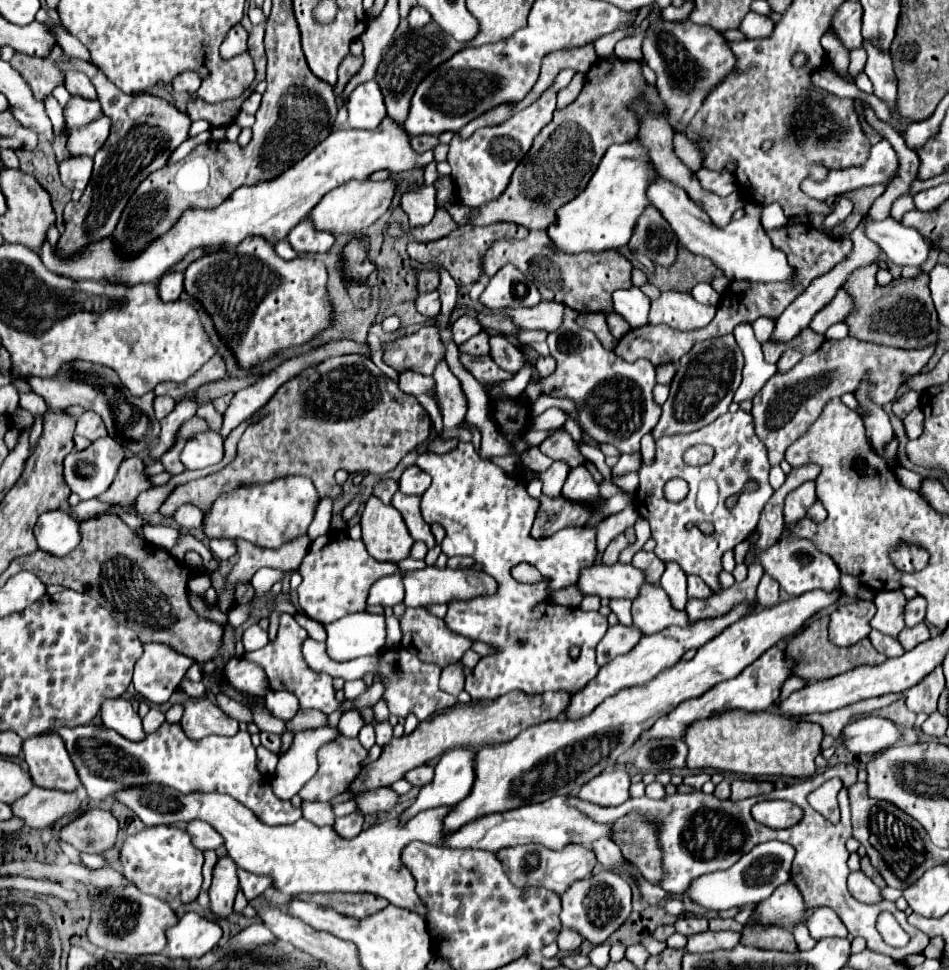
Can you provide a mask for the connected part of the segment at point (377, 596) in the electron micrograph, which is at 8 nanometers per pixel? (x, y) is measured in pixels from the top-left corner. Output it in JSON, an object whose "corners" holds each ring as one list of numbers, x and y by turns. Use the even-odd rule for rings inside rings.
{"corners":[[394,574,394,576,386,576,386,578,380,578,378,582,374,582,374,586,370,588,370,594,368,594,368,604,376,606,390,606,394,608,396,604,404,602,404,586,402,586,402,578,400,574]]}

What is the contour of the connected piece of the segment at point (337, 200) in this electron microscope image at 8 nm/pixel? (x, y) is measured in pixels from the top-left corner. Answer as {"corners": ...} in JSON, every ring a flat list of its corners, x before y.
{"corners":[[392,178,384,182,348,182,344,186,338,186,336,190,330,190,320,204,312,208,312,224,318,232,330,232,330,234,358,234,366,230,370,224,374,224,390,206,394,196,394,182]]}

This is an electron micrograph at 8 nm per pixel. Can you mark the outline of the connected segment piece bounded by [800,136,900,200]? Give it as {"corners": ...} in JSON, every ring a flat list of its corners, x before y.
{"corners":[[882,136,882,140,872,146,866,164,828,170,824,182,812,182,812,178,806,178,800,184,800,188,812,198,826,200,830,196,846,194,856,188,864,188,872,184,888,184,898,174,898,168,900,168,898,154,894,146]]}

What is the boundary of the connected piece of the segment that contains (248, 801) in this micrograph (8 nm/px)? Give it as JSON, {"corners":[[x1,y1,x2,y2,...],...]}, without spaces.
{"corners":[[162,722,156,732,148,734,140,742,126,740,114,730,96,724,60,728,58,734,62,736,80,782,94,804,104,802,116,792,132,786,162,784,180,790,182,794,192,794,192,790,228,794,268,824,292,824,302,818,300,808,292,806,290,800,282,802,276,794,272,794,270,780,262,776,256,766,256,748,252,746,246,730,240,730,234,736,190,740,180,724]]}

